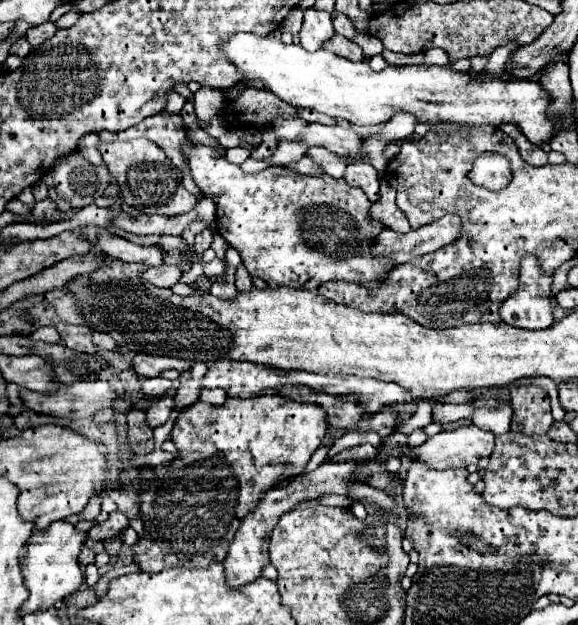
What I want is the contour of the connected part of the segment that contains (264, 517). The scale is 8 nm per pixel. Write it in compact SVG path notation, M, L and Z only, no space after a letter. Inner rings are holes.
M329 461L329 463L319 465L313 473L305 473L305 475L291 479L287 487L271 489L269 493L265 493L265 497L259 501L257 509L249 517L243 519L243 523L235 535L235 541L231 543L229 555L223 561L225 575L227 575L231 589L239 589L241 585L257 581L257 577L263 577L263 567L269 563L269 533L273 531L273 527L277 525L277 521L283 513L287 513L289 509L293 509L295 505L299 505L303 501L319 499L319 497L331 495L331 493L345 493L345 481L357 481L353 477L355 467L357 465L353 465L353 461L345 461L345 463Z

